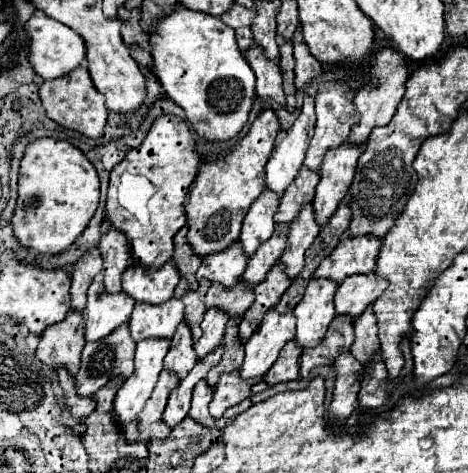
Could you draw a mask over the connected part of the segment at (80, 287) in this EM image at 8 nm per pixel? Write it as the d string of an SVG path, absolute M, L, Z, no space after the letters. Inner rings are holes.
M94 247L90 251L86 251L82 255L82 259L78 259L78 263L74 265L72 271L72 287L70 287L70 295L72 295L72 309L74 311L82 311L86 305L86 291L92 283L92 279L102 271L102 257L100 251Z

